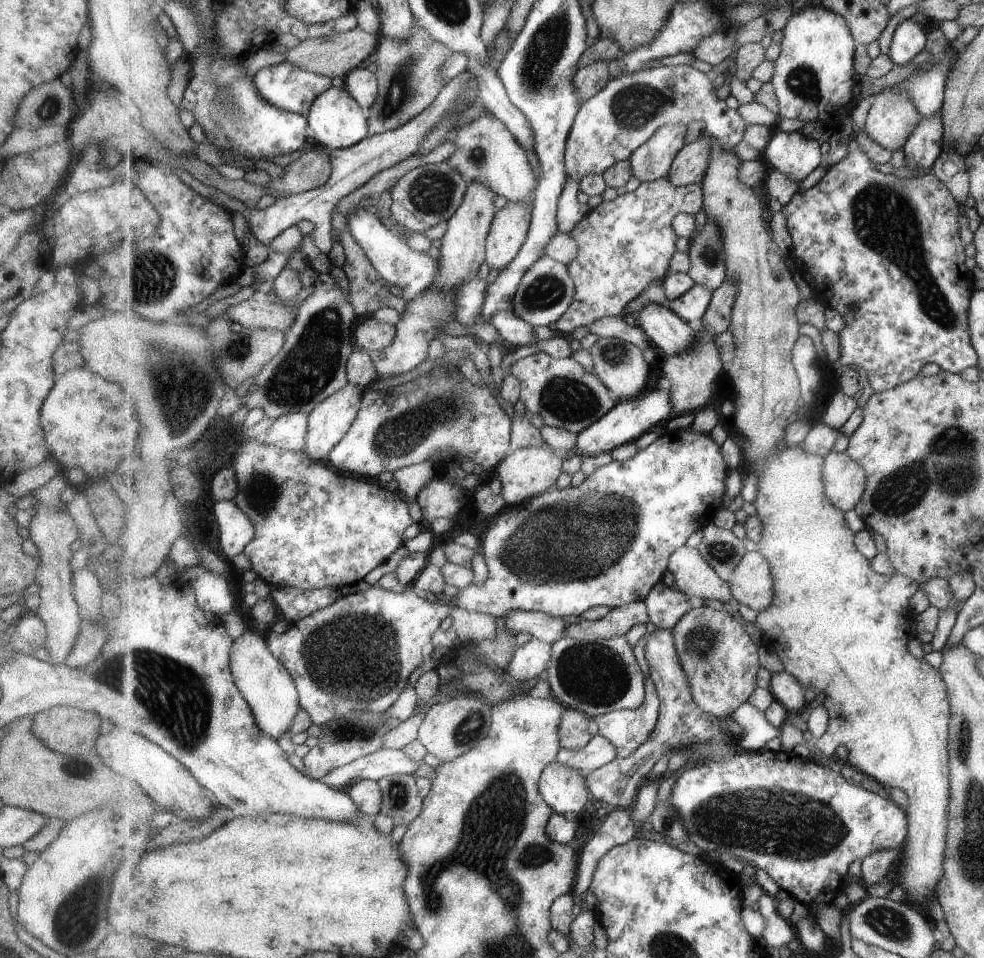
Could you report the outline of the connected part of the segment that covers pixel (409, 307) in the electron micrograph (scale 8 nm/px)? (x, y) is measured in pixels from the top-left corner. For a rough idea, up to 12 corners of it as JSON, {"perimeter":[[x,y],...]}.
{"perimeter":[[468,183],[441,238],[436,281],[404,303],[395,340],[370,352],[381,378],[429,358],[460,290],[486,262],[490,184]]}

